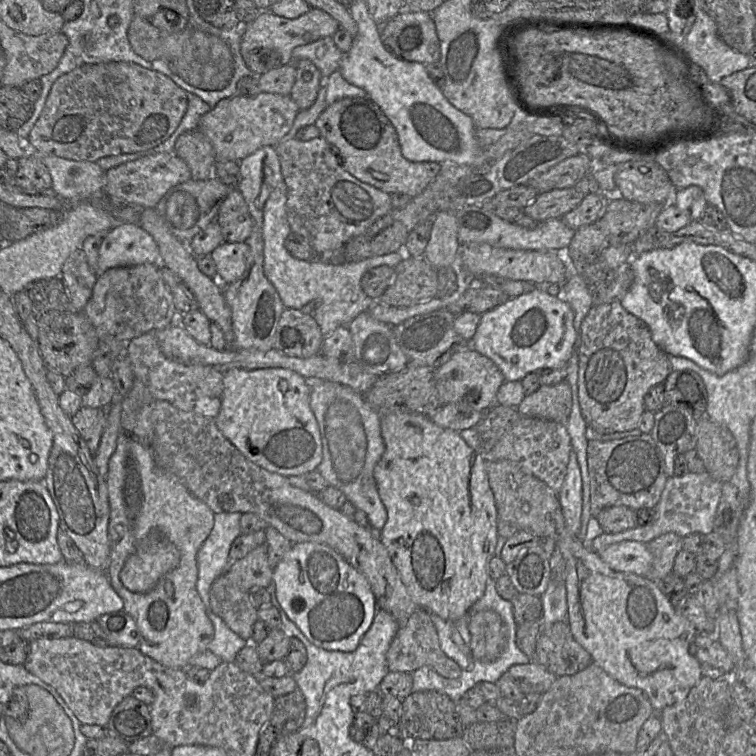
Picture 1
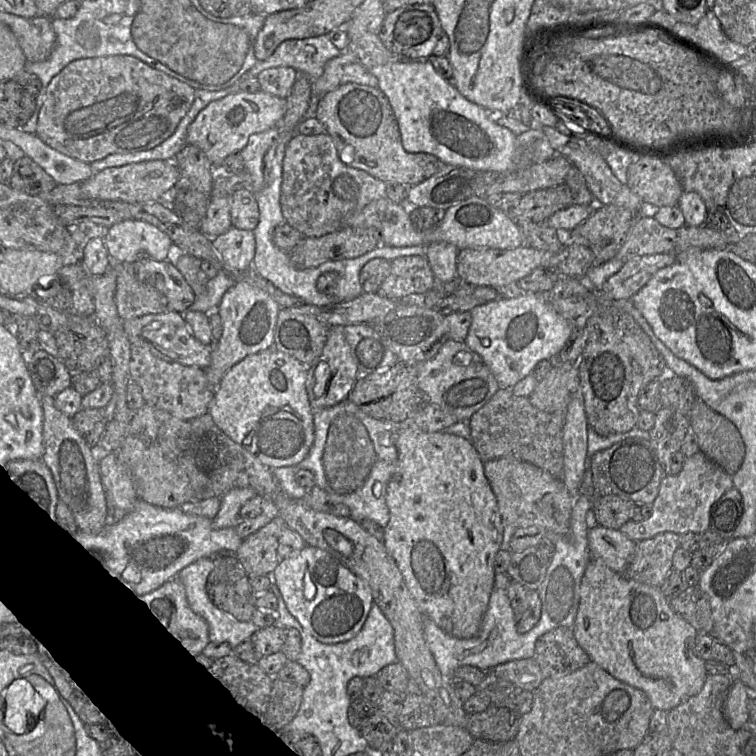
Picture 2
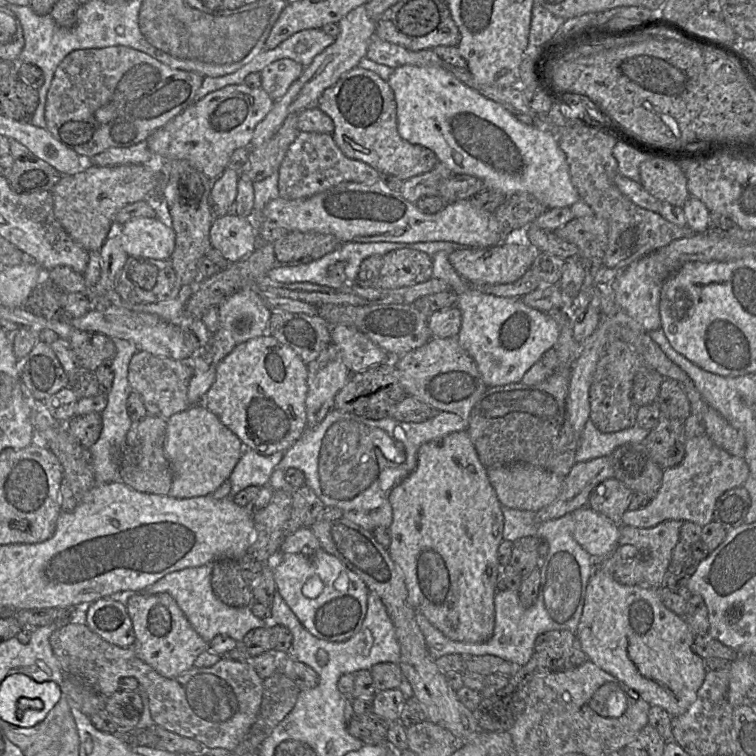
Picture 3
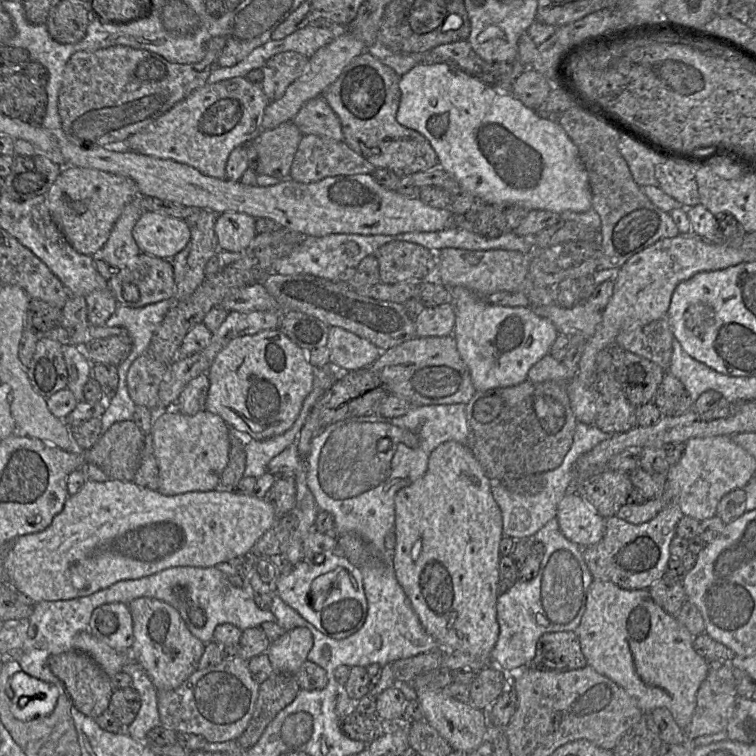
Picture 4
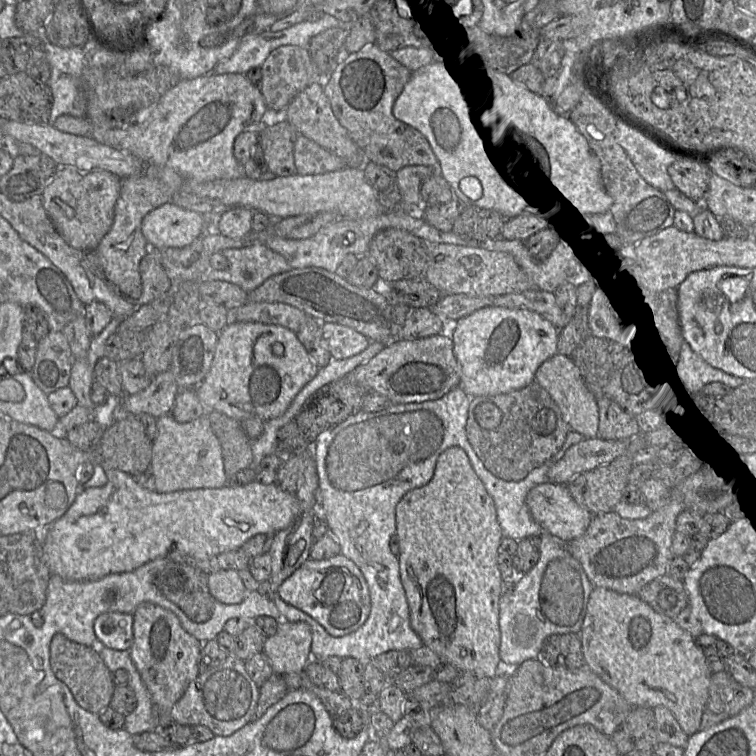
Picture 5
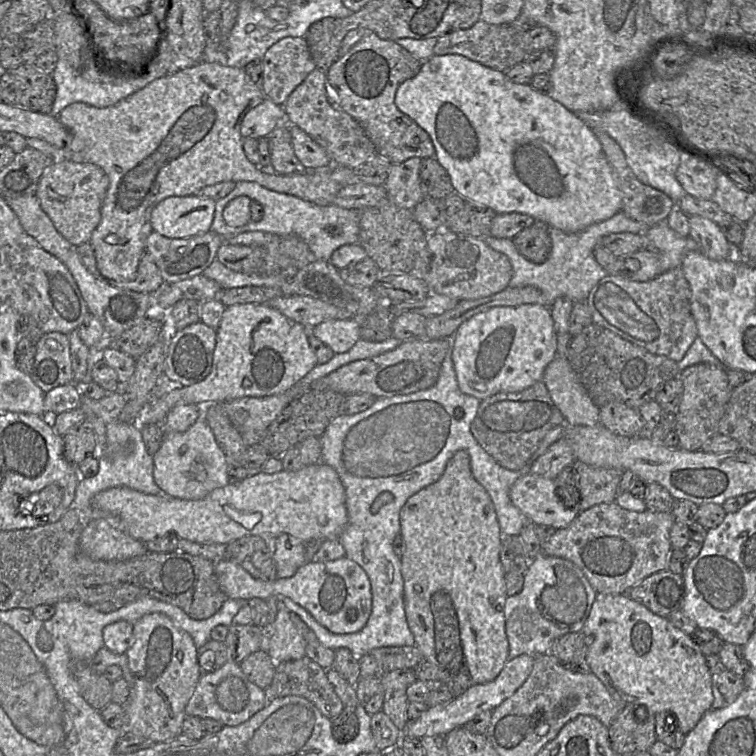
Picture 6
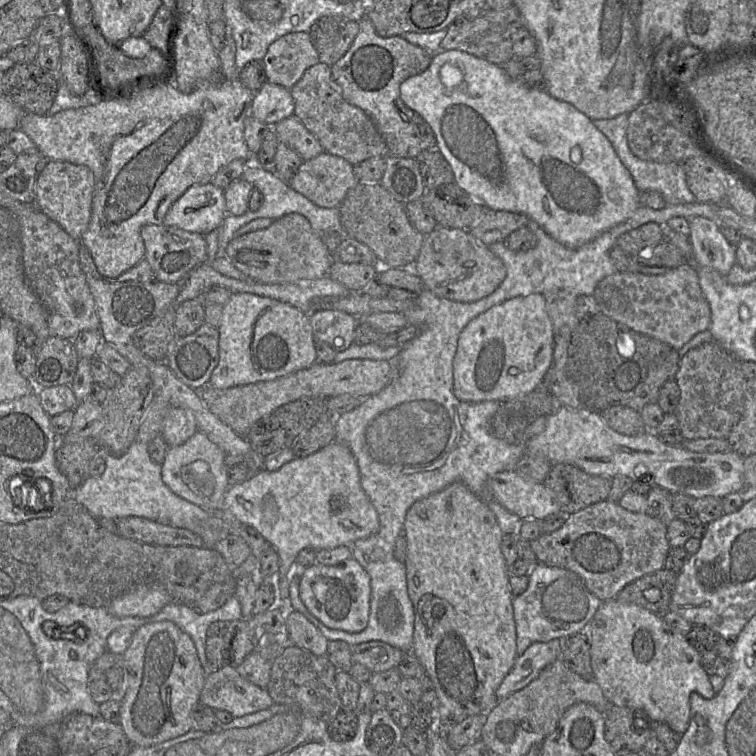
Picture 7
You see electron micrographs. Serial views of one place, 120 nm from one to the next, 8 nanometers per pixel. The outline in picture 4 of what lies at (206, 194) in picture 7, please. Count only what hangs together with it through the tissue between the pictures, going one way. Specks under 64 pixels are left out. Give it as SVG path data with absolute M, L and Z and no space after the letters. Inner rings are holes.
M143 212L132 236L142 253L170 260L186 247L191 233L185 219Z

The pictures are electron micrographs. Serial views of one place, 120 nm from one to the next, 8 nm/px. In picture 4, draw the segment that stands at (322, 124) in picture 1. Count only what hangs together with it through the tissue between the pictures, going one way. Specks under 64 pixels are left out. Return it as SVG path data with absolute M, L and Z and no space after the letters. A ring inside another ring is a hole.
M366 50L343 69L336 81L321 96L339 117L344 142L351 149L376 168L392 170L399 177L402 177L437 167L438 156L430 142L422 134L400 125L396 120L401 99L400 77L392 68L384 65L369 50Z

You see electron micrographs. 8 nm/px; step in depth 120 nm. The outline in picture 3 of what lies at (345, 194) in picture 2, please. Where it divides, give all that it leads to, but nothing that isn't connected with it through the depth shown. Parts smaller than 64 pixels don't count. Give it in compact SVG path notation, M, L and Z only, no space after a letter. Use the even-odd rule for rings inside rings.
M300 131L279 168L279 197L288 200L309 198L342 182L373 184L379 180L379 171L365 162L348 158L336 144L332 134Z

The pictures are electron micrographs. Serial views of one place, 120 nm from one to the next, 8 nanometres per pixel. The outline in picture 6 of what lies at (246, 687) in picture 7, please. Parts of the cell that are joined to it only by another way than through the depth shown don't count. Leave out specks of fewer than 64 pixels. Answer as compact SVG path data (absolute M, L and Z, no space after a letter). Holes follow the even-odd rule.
M229 660L218 670L202 674L185 708L186 715L212 718L224 726L237 726L266 706L270 698L267 689L252 683L239 664Z

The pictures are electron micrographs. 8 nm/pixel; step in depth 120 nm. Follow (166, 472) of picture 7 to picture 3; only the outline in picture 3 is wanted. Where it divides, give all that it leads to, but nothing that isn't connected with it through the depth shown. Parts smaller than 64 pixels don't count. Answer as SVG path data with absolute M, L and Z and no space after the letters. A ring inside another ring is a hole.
M203 404L191 405L166 420L164 453L172 472L167 496L187 499L211 495L226 481L242 454L242 443Z

